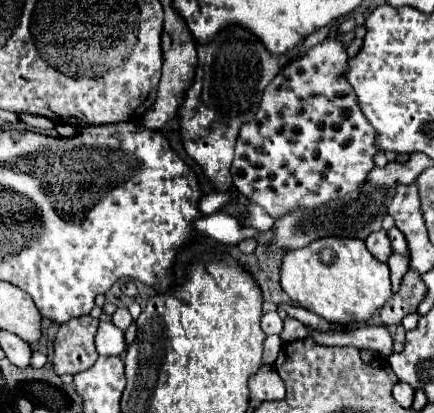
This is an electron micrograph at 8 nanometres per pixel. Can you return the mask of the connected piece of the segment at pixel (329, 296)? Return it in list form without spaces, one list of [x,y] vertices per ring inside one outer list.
[[[321,238],[305,248],[287,252],[281,264],[281,286],[293,302],[307,308],[309,312],[319,314],[331,324],[341,324],[341,326],[349,322],[369,320],[393,294],[389,280],[389,266],[373,258],[365,242],[357,238]]]

